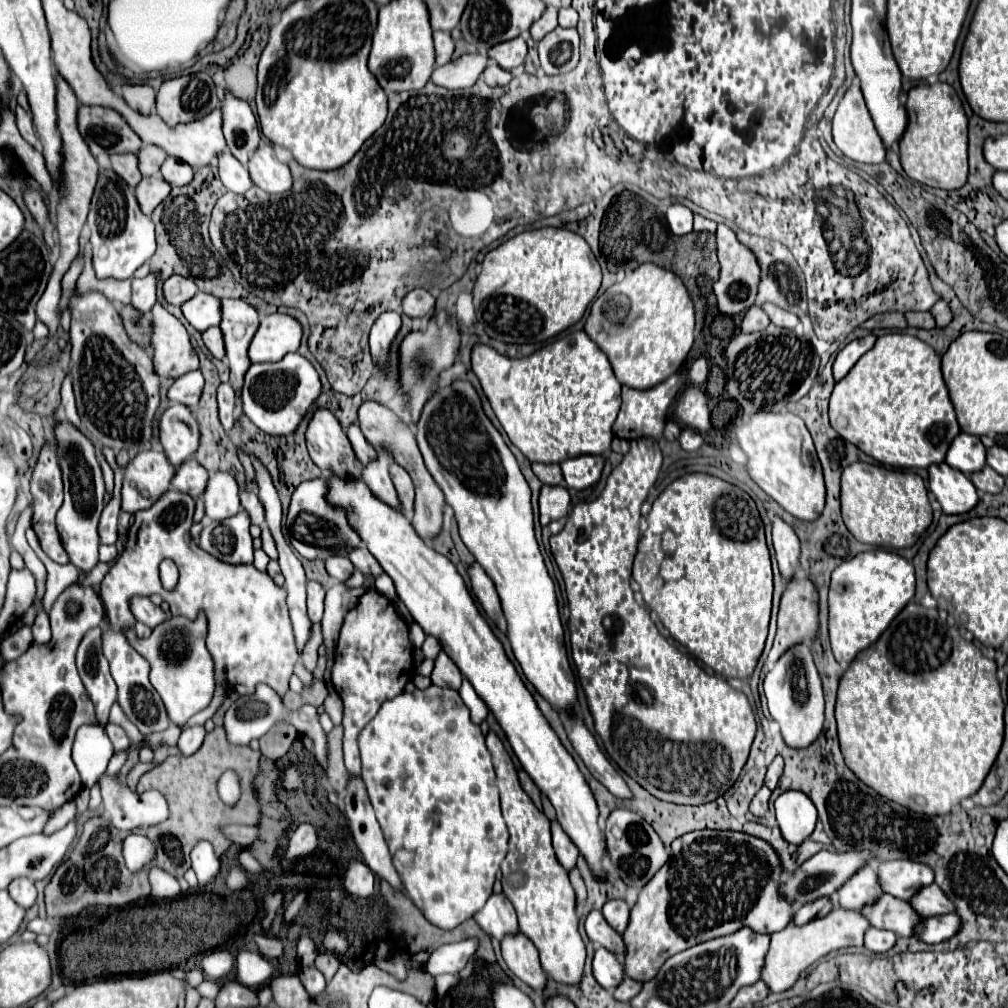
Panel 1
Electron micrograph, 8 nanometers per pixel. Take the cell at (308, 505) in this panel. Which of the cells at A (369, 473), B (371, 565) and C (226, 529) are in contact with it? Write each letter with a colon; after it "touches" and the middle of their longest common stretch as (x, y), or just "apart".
A: apart
B: touches (354, 549)
C: apart

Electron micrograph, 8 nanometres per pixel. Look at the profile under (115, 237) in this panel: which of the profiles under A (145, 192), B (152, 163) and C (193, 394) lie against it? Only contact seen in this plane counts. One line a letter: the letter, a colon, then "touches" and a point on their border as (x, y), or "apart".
A: touches (139, 204)
B: apart
C: apart

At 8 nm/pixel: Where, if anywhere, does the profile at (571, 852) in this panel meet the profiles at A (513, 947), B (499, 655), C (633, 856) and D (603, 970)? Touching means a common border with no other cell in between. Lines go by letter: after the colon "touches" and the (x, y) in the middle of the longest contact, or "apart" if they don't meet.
A: apart
B: touches (568, 836)
C: apart
D: apart

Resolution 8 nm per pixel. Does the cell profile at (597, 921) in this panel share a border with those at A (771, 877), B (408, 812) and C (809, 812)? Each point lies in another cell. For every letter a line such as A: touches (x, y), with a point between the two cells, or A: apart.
A: touches (624, 947)
B: apart
C: apart

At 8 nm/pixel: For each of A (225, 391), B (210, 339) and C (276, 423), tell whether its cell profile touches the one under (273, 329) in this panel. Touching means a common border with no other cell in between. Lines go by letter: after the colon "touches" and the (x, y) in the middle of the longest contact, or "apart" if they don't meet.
A: apart
B: apart
C: touches (276, 361)

